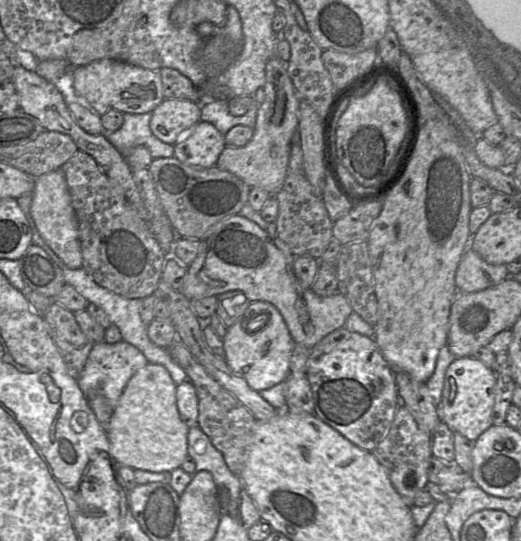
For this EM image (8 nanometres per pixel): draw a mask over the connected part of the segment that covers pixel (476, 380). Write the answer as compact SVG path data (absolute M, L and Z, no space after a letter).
M474 357L457 358L449 366L440 404L440 419L453 431L470 441L493 425L493 409L496 397L497 375L482 361Z

